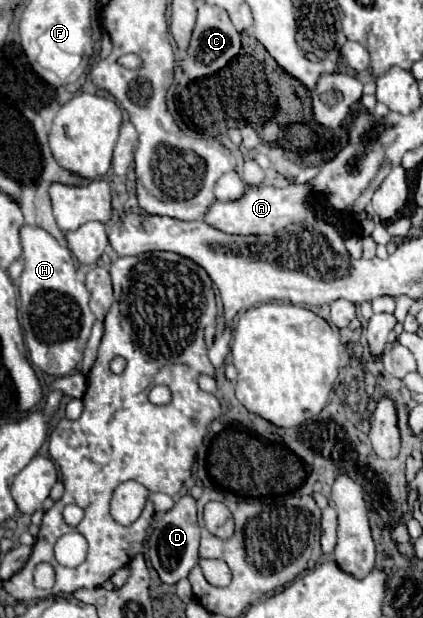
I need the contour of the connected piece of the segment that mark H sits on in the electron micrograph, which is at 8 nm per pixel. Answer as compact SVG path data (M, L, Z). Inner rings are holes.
M24 225L20 231L24 271L20 277L20 323L24 341L30 351L30 361L54 377L68 375L78 361L82 361L84 347L94 325L94 315L88 307L90 293L82 281L78 281L72 253L60 245L52 235L36 225ZM56 361L58 367L50 369L48 363Z

